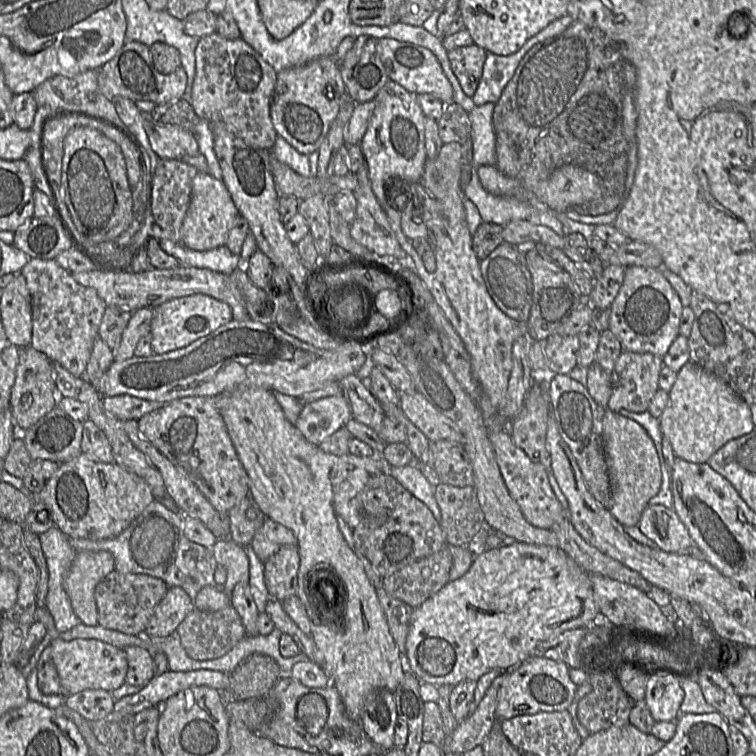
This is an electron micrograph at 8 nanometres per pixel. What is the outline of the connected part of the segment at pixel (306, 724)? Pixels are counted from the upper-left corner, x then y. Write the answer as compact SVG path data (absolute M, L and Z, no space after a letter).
M316 693L302 696L297 703L297 719L305 730L316 736L320 733L328 717L325 699Z

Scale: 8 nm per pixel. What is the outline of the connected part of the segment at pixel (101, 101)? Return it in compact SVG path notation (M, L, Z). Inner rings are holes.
M87 70L73 77L66 77L62 75L51 77L41 83L34 91L32 91L32 93L37 103L37 111L34 122L29 129L31 143L24 159L26 159L30 167L35 189L39 189L50 199L51 189L42 168L39 146L42 121L46 116L54 115L63 111L76 112L118 126L125 133L126 127L121 121L115 106L105 97L98 86L98 70Z

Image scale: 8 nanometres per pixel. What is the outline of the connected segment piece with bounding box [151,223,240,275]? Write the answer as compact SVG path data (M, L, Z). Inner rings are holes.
M156 223L151 227L151 237L158 242L164 252L174 256L180 265L206 268L228 275L240 266L239 256L234 255L226 245L207 251L190 249L166 237Z

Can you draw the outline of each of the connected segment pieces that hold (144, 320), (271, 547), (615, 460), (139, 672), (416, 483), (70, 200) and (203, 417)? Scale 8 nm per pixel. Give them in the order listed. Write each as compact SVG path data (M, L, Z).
M143 307L132 312L121 342L114 351L115 360L123 361L133 357L139 340L151 331L154 308Z
M269 518L264 520L251 541L251 546L262 563L286 545L297 546L295 534L289 528Z
M606 407L603 416L603 453L611 488L609 511L623 527L637 526L649 500L661 486L661 467L654 442L639 423Z
M128 646L123 649L127 660L125 682L142 688L155 676L152 651L140 646Z
M414 464L401 467L390 466L389 474L394 477L412 495L421 500L440 522L441 513L435 499L435 486L424 476L422 471Z
M76 127L67 134L63 147L61 182L65 203L58 203L58 205L70 231L78 239L90 240L93 243L111 241L131 223L132 190L128 182L125 159L121 148L98 130L90 127Z
M194 396L172 400L138 419L141 435L169 461L182 470L221 514L227 513L244 497L249 496L249 478L240 462L224 420L214 404L214 397Z

